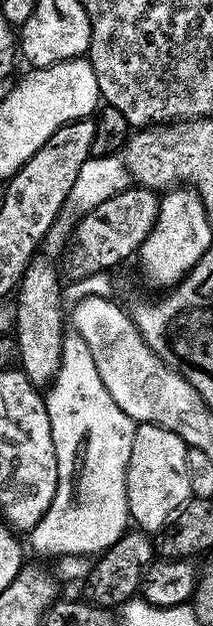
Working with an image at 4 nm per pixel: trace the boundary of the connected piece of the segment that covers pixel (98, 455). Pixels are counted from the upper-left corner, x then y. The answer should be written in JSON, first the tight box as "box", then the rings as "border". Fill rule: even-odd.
{"box":[30,358,137,558],"border":[[[90,358],[81,368],[68,367],[61,367],[46,392],[54,454],[58,458],[58,490],[50,510],[30,533],[33,550],[49,552],[53,558],[99,554],[130,528],[126,470],[137,423],[110,398],[110,390],[106,390],[98,366]]]}

